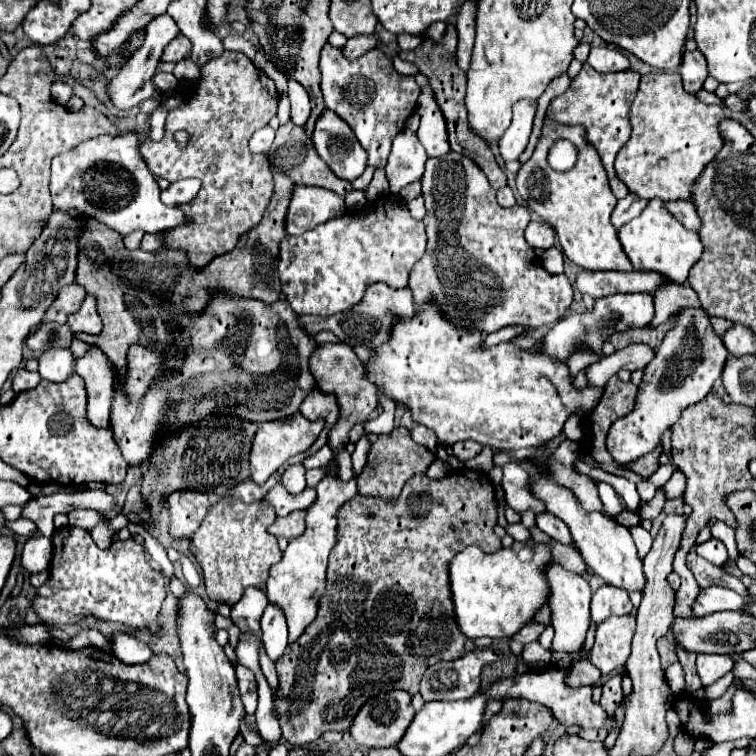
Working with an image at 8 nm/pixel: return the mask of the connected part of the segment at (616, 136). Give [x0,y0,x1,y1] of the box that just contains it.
[546,63,640,199]

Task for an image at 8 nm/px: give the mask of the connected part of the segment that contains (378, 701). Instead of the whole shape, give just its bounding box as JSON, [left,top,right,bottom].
[348,689,414,749]

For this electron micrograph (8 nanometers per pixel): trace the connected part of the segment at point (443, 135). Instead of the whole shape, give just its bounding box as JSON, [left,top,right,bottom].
[418,85,450,157]

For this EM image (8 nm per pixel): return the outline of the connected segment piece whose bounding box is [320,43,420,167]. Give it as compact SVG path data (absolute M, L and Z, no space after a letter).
M328 43L322 49L320 73L326 107L338 113L352 127L360 145L368 153L368 165L384 167L392 139L406 127L408 117L416 109L420 87L414 77L396 73L392 61L380 49L370 49L358 61L348 61L340 49Z

